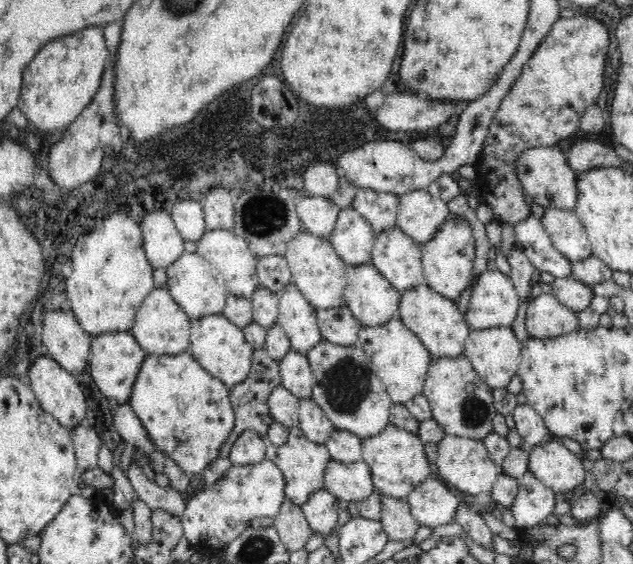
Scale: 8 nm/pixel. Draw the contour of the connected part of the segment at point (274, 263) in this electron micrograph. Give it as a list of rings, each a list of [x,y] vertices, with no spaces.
[[[259,256],[257,262],[260,286],[279,295],[283,287],[291,283],[291,269],[284,256]]]

